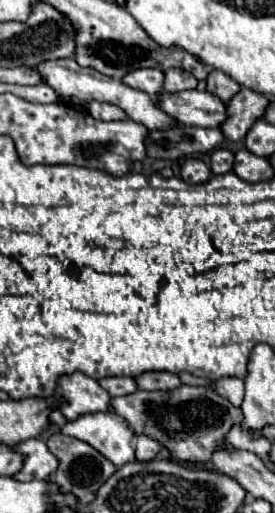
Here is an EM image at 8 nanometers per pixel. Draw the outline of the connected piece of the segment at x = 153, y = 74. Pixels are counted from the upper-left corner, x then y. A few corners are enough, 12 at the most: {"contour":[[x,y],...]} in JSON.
{"contour":[[133,69],[121,81],[155,95],[163,89],[161,69]]}

